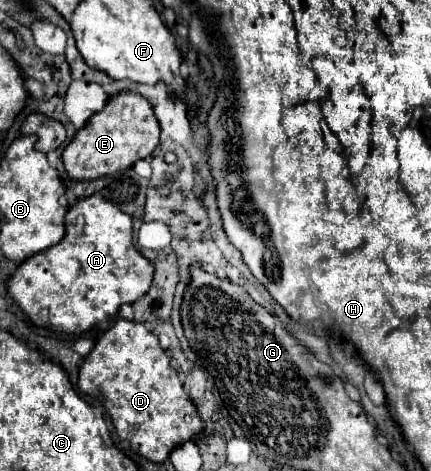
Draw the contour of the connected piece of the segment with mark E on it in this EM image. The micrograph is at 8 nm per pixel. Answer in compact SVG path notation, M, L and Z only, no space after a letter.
M124 91L108 99L106 107L84 125L62 153L64 167L74 181L90 181L132 167L154 153L160 141L160 125L154 109L140 93Z

